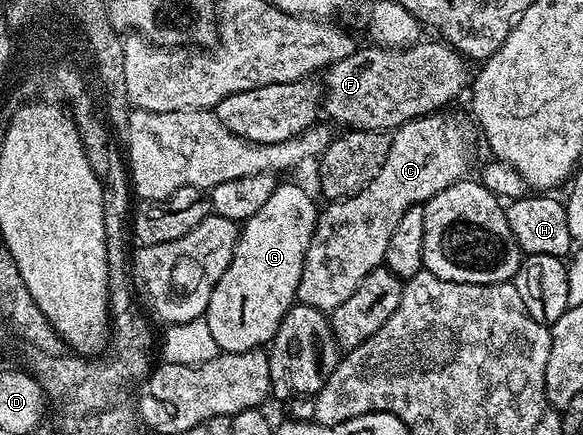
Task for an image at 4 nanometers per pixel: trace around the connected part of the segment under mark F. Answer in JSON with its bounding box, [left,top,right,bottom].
[323,41,471,131]

